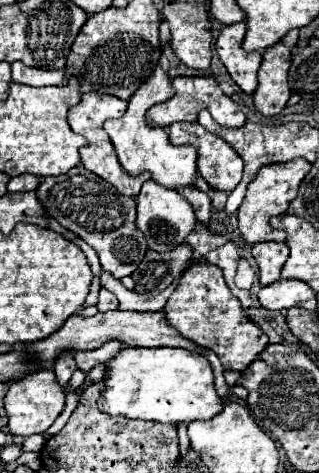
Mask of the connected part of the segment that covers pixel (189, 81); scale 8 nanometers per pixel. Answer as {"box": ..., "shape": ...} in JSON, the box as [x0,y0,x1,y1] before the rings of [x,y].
{"box":[147,76,247,128],"shape":[[[177,76],[177,78],[173,78],[171,84],[175,88],[175,96],[169,98],[167,102],[161,102],[161,104],[155,104],[153,108],[149,108],[149,112],[147,112],[147,124],[149,126],[167,128],[173,122],[181,122],[181,120],[195,122],[197,114],[203,108],[207,108],[211,112],[211,116],[215,118],[215,122],[219,122],[225,128],[241,128],[245,124],[247,118],[241,112],[241,108],[229,96],[223,94],[219,84],[211,76]]]}

